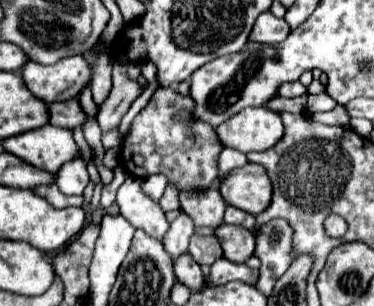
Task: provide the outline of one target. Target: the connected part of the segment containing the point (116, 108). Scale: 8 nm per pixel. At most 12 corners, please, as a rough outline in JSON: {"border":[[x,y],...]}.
{"border":[[113,63],[113,89],[97,115],[103,135],[121,123],[141,93],[127,79],[125,63]]}

